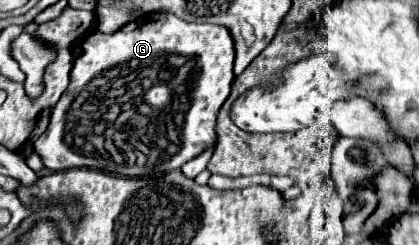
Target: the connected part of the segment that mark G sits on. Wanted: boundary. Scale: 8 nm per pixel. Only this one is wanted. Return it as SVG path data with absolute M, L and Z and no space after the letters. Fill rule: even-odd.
M163 16L153 22L139 18L111 36L93 32L83 42L81 56L73 62L69 88L53 106L47 132L37 139L33 149L41 156L43 166L53 172L95 168L141 178L153 172L177 170L215 146L217 116L235 78L233 60L233 40L225 28L187 24L177 16ZM105 72L111 76L103 78ZM129 72L137 76L129 76ZM129 98L135 98L135 102L139 98L139 104L151 110L149 118L129 116L133 108L119 108ZM107 110L109 114L125 114L125 134L117 132L121 118L103 118Z

